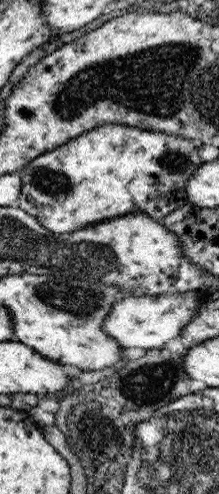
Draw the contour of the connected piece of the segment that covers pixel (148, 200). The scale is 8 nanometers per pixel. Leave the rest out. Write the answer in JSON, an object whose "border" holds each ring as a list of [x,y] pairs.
{"border":[[[106,123],[70,139],[61,147],[42,153],[25,165],[19,171],[22,191],[17,199],[18,207],[36,217],[40,225],[56,234],[74,233],[128,213],[146,213],[148,217],[160,222],[168,213],[188,203],[186,182],[194,170],[200,169],[202,162],[198,145],[193,146],[190,139],[118,123]]]}

